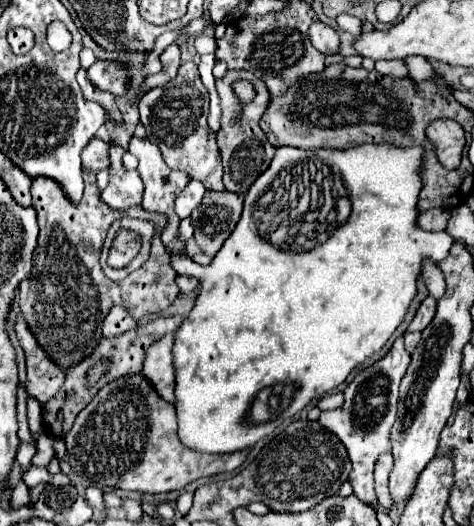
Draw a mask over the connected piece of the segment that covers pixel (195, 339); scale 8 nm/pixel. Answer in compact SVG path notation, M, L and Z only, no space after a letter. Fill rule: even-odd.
M359 145L359 147L347 149L347 151L317 149L317 151L311 151L311 157L317 157L321 163L329 165L333 171L337 171L337 173L341 173L341 177L345 177L345 189L349 189L349 201L351 201L351 215L349 215L347 223L343 223L341 229L337 229L337 233L333 229L331 231L333 237L329 237L327 241L319 243L317 249L311 247L313 253L307 253L311 249L305 249L305 233L299 233L299 225L303 221L299 221L299 223L293 225L293 215L299 217L299 213L293 213L295 207L297 207L297 203L299 203L297 195L291 195L291 191L287 191L283 185L271 185L271 189L267 193L259 191L259 189L257 189L257 193L251 193L251 189L249 189L249 193L245 197L245 209L243 209L241 221L237 223L237 229L229 235L229 239L225 241L225 245L221 247L221 251L217 253L217 257L213 257L211 265L207 265L207 267L197 265L189 257L173 257L171 259L173 267L177 267L177 271L181 275L197 277L201 281L201 293L197 297L197 303L195 303L193 311L189 313L189 317L175 331L175 345L173 345L175 411L177 411L177 423L179 423L177 435L179 435L181 443L187 445L193 451L223 455L223 453L235 453L235 451L241 451L241 449L251 449L259 439L263 439L265 435L273 433L283 423L283 419L293 417L305 405L309 405L311 399L323 397L323 395L327 395L327 391L331 391L339 383L343 383L347 379L347 375L359 363L363 363L367 357L371 357L373 353L377 353L387 343L387 339L393 335L393 331L403 321L403 317L407 313L407 307L409 307L411 299L415 297L415 281L421 275L421 261L427 259L427 257L431 257L433 261L441 261L443 257L449 255L453 239L445 231L439 231L439 233L421 231L415 225L415 219L417 219L417 193L421 191L421 179L417 177L417 165L421 165L421 149L393 149L393 145ZM277 383L293 383L295 385L295 395L293 395L293 401L291 401L289 409L283 415L279 415L275 421L267 421L263 425L251 425L247 421L247 415L249 415L249 407L251 407L255 395L261 389L277 385Z

